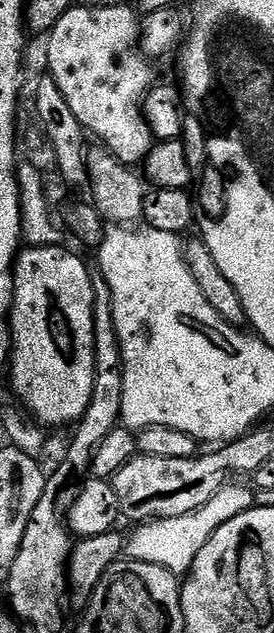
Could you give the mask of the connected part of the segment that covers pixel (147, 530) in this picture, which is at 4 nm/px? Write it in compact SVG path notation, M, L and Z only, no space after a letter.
M226 485L199 509L191 513L183 513L183 517L170 519L154 519L142 522L133 531L133 536L128 536L124 554L135 561L143 561L147 565L159 565L173 572L178 577L188 575L189 570L195 565L195 557L199 557L199 549L211 541L215 529L227 525L231 517L239 517L239 513L249 510L254 506L255 499L245 487Z

